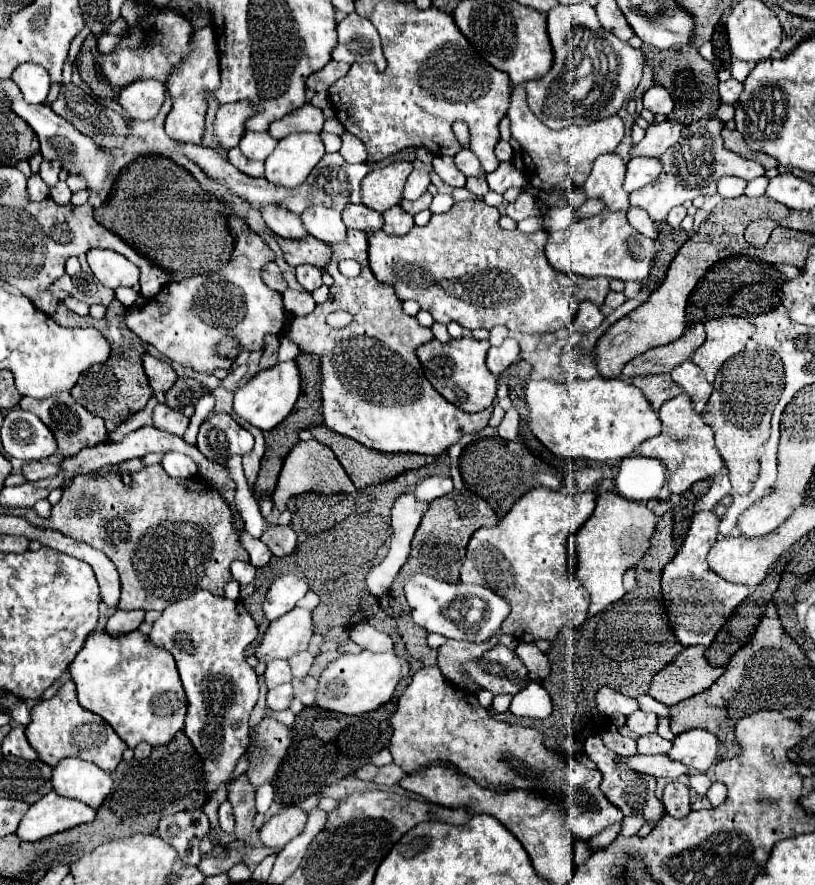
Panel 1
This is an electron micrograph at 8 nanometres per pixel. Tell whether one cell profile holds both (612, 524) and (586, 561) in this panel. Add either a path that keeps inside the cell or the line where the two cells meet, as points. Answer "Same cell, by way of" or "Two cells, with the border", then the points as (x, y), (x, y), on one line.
Same cell, by way of (602, 563)

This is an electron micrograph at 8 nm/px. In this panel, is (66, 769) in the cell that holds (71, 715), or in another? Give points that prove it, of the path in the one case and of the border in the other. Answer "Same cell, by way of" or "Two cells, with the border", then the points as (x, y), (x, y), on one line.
Two cells, with the border (53, 767), (57, 766), (65, 758), (75, 757), (92, 762), (99, 766), (99, 768), (111, 773)

